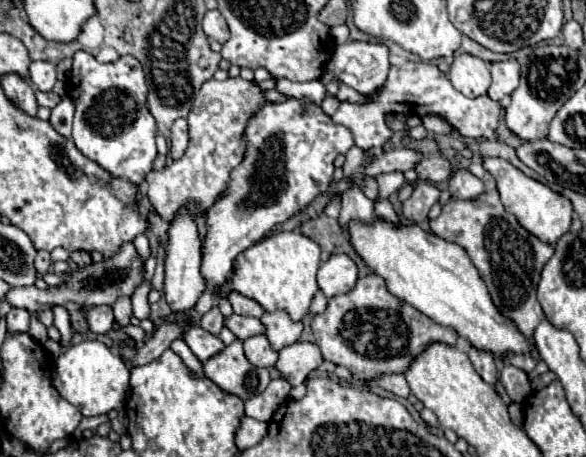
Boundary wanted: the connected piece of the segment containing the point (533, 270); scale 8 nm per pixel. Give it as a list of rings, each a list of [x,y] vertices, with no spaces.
[[[485,191],[475,197],[475,201],[455,201],[451,197],[443,205],[441,215],[429,221],[429,227],[435,235],[455,241],[467,251],[499,311],[511,317],[527,339],[533,339],[535,327],[545,317],[535,297],[537,281],[543,265],[551,259],[555,249],[519,225],[517,219],[503,209],[497,191]]]

